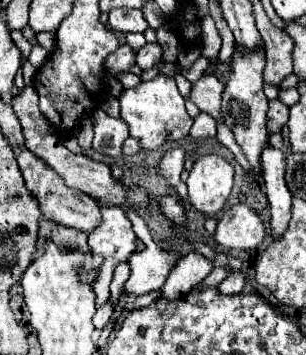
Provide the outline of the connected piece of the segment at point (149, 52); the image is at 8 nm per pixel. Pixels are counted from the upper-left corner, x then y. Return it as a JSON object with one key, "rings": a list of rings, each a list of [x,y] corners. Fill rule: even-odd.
{"rings":[[[147,43],[139,53],[137,53],[137,59],[135,59],[135,65],[141,69],[141,71],[147,71],[151,69],[153,65],[157,65],[161,61],[161,45],[151,45]]]}

